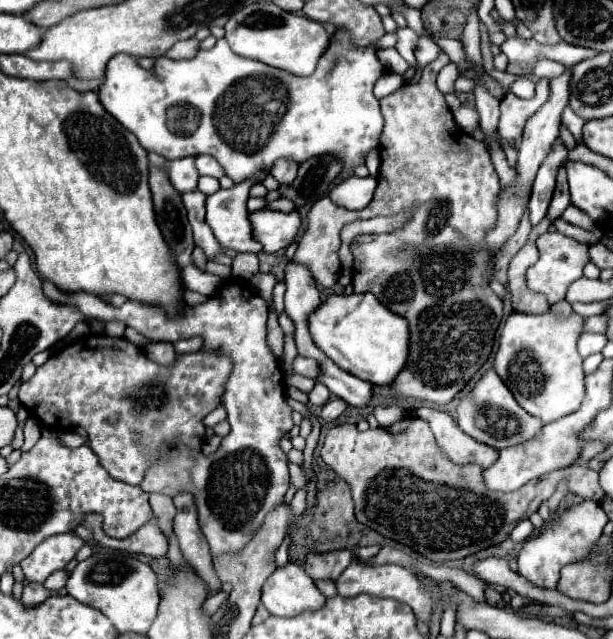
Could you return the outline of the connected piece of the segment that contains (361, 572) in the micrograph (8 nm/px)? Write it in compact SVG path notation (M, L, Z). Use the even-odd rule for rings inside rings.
M352 561L344 571L342 575L336 579L336 587L338 587L338 593L342 597L356 597L356 595L374 595L374 597L392 597L396 601L404 601L412 607L412 611L416 613L416 617L420 617L424 623L430 621L430 615L432 615L432 599L424 593L424 587L420 585L420 581L408 573L404 567L400 565L380 565L380 567L366 567L362 565L360 561Z

